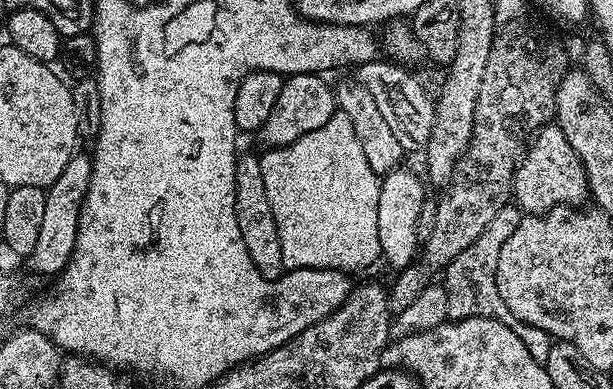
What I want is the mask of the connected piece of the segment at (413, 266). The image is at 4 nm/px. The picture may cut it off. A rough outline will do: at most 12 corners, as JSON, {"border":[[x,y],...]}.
{"border":[[522,20],[496,33],[470,147],[439,197],[428,286],[513,197],[555,119],[563,46]]}

